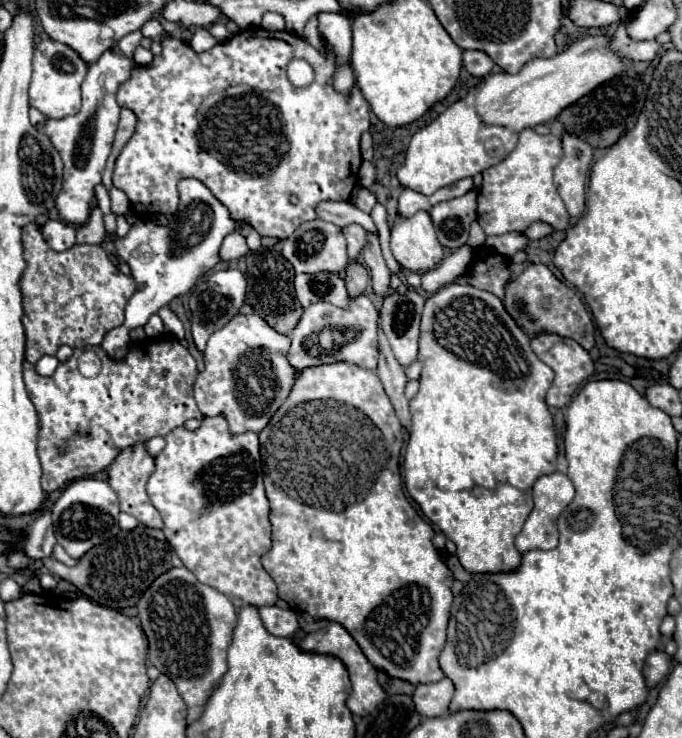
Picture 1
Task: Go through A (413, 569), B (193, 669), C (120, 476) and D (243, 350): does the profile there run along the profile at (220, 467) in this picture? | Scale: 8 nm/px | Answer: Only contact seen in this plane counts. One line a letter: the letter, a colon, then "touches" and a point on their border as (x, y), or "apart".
A: touches (268, 519)
B: touches (210, 586)
C: touches (150, 498)
D: touches (228, 425)

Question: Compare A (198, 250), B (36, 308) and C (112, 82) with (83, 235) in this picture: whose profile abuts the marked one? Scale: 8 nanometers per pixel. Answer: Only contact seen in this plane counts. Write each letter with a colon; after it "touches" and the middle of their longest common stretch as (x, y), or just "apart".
A: touches (102, 215)
B: touches (88, 243)
C: touches (86, 218)

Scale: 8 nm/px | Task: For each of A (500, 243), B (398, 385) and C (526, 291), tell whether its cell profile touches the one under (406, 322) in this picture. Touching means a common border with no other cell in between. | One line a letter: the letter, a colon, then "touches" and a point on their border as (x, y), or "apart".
A: apart
B: touches (391, 348)
C: apart

